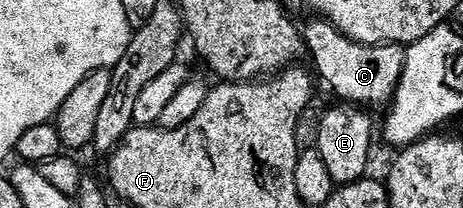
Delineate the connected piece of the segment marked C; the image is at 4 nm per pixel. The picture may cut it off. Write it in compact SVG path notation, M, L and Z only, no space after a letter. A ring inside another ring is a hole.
M316 17L313 20L308 28L303 28L304 46L310 59L312 55L315 74L324 78L325 85L340 98L337 100L348 105L391 104L404 72L405 48L394 43L382 43L379 47L355 43L327 19Z

